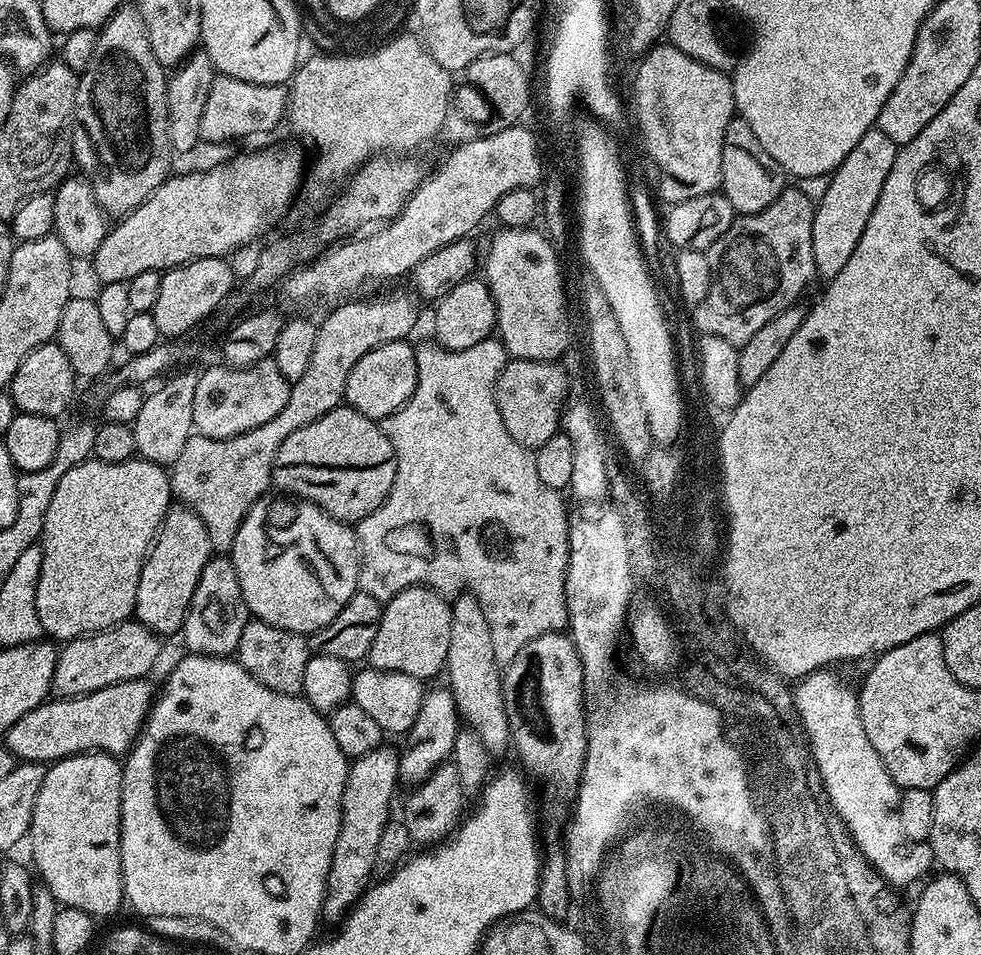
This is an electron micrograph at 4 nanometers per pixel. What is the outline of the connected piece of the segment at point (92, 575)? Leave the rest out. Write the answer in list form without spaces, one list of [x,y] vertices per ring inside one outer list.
[[[89,458],[63,474],[46,509],[44,534],[38,541],[42,550],[38,622],[53,641],[67,642],[91,636],[93,632],[104,632],[115,624],[123,624],[135,613],[144,560],[173,500],[169,473],[149,460],[102,462]]]

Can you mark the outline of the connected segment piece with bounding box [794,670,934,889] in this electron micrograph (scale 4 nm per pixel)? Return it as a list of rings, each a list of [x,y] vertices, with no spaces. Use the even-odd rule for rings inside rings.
[[[821,670],[803,677],[794,688],[794,712],[800,715],[800,724],[808,735],[807,747],[810,756],[816,759],[816,768],[820,771],[820,780],[824,783],[824,792],[828,795],[831,811],[840,815],[843,827],[852,837],[856,848],[864,855],[869,864],[879,872],[881,878],[897,889],[915,882],[919,876],[927,877],[934,868],[934,857],[931,843],[923,840],[906,838],[902,831],[902,822],[898,819],[898,802],[901,789],[890,778],[882,758],[878,758],[878,750],[870,746],[870,738],[866,738],[866,730],[862,726],[860,705],[855,691],[852,692],[840,681],[836,670]]]

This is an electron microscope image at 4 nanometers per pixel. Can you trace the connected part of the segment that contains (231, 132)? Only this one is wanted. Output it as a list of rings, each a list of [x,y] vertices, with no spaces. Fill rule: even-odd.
[[[217,74],[210,82],[210,94],[202,113],[201,141],[208,144],[224,144],[227,140],[244,140],[247,136],[260,136],[272,132],[285,123],[288,115],[288,88],[282,84],[242,82],[242,78],[230,78]]]

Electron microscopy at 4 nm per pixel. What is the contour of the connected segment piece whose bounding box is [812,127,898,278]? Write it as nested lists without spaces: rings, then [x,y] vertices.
[[[874,127],[858,138],[854,150],[850,150],[836,171],[831,173],[826,192],[814,204],[812,245],[816,271],[821,277],[836,276],[838,270],[846,266],[850,254],[854,254],[854,246],[858,246],[858,238],[862,238],[862,230],[866,230],[870,214],[874,214],[878,194],[882,194],[882,182],[886,182],[886,174],[890,174],[890,166],[894,166],[897,151],[898,145],[890,142],[880,128]]]

